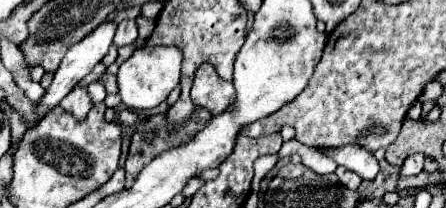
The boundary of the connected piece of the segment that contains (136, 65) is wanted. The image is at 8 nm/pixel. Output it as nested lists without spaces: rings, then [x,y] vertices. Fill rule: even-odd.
[[[156,45],[136,49],[118,69],[118,95],[128,109],[152,109],[166,101],[168,93],[180,83],[182,51],[174,45]]]

